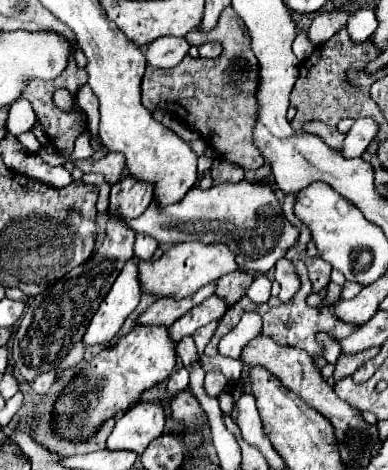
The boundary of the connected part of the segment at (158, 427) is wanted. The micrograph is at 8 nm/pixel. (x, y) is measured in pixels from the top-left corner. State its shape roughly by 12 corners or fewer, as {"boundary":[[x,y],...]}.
{"boundary":[[140,402],[116,420],[106,448],[138,450],[164,430],[164,410]]}

